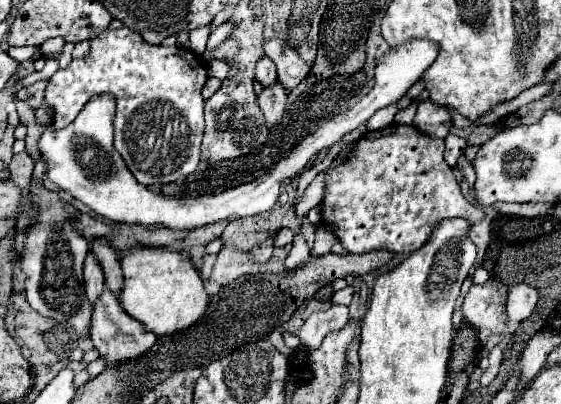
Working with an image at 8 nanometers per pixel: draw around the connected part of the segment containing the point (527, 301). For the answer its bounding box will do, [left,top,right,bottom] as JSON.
[507,284,539,322]

